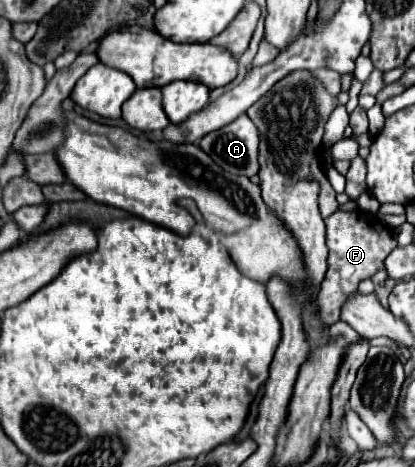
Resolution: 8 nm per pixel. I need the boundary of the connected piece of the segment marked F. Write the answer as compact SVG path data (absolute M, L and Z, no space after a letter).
M338 209L326 221L326 245L330 249L328 255L328 271L324 281L320 283L320 291L316 295L316 305L320 317L326 325L340 321L342 305L358 291L358 283L364 279L372 279L374 273L384 269L384 259L396 249L396 237L390 227L386 227L376 215L368 211L342 211Z

